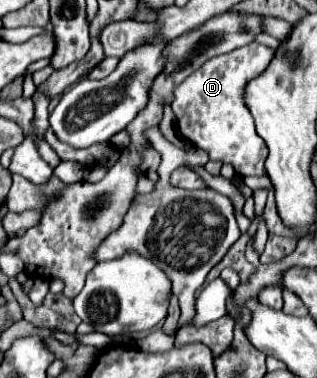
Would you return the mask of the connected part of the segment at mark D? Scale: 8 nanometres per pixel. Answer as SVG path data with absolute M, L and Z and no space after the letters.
M251 42L229 54L207 60L199 70L187 76L175 90L171 108L177 118L179 134L209 154L211 160L233 164L239 176L265 176L265 142L257 136L251 112L243 104L243 86L273 58L273 50Z

